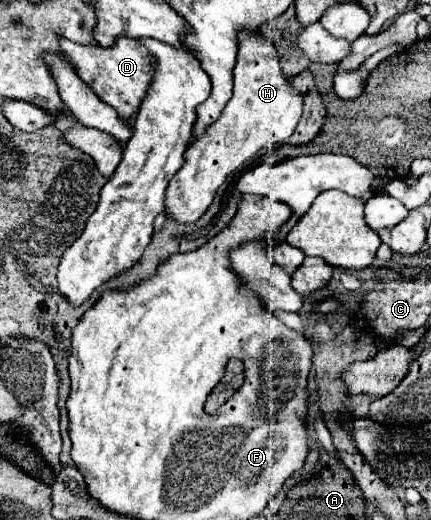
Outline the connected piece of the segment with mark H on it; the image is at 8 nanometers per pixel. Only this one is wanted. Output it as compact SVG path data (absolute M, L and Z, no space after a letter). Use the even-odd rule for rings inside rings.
M259 31L237 33L237 63L233 69L233 97L227 101L221 117L207 127L207 131L193 139L185 153L185 167L169 181L165 193L165 213L167 219L179 223L197 221L211 205L217 189L225 183L225 177L241 167L245 161L253 159L267 145L285 143L303 111L303 93L297 91L289 79L283 77L279 65L279 53L267 37Z

